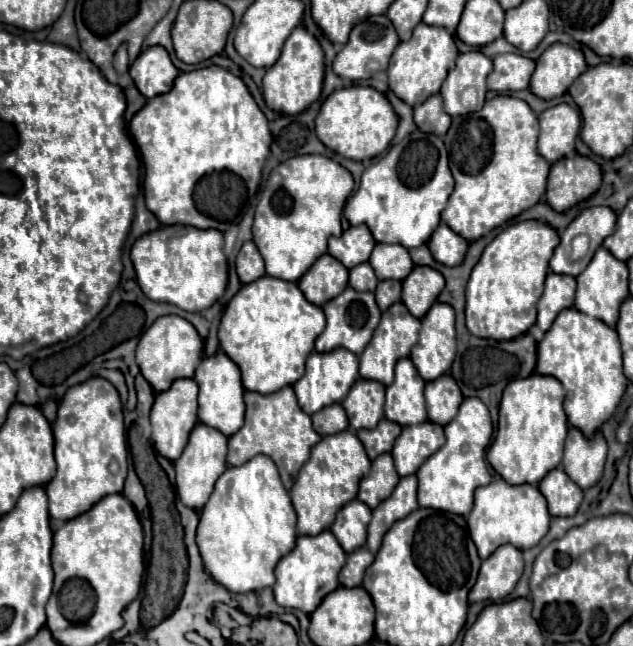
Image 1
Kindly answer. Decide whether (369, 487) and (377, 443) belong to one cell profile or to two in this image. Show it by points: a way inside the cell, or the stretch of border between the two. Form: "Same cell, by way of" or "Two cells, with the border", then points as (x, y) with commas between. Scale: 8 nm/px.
Two cells, with the border (371, 461), (374, 461), (376, 458), (378, 458), (378, 456), (381, 456), (382, 454), (391, 453)

